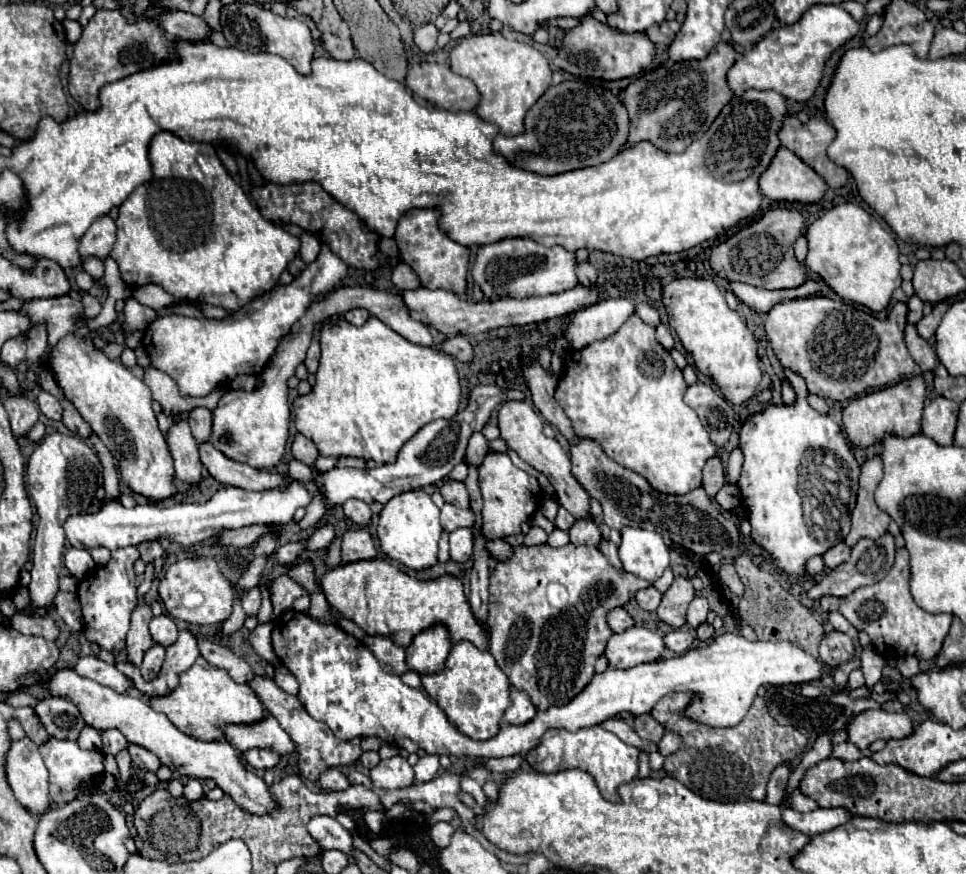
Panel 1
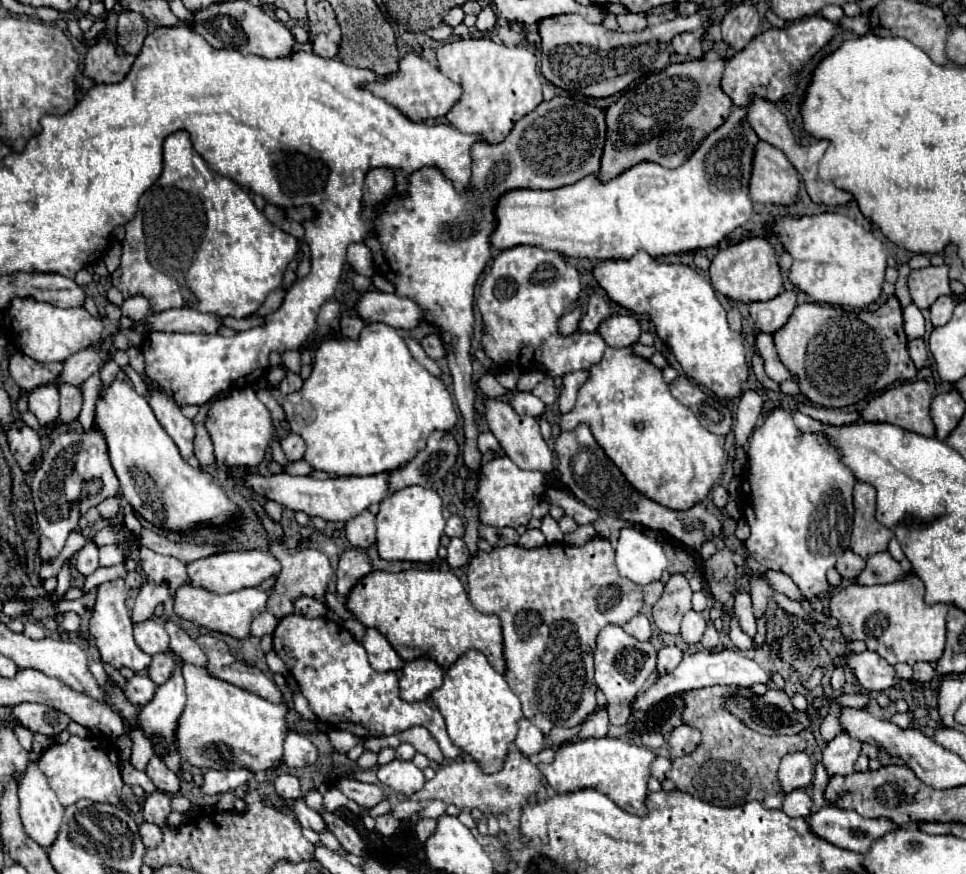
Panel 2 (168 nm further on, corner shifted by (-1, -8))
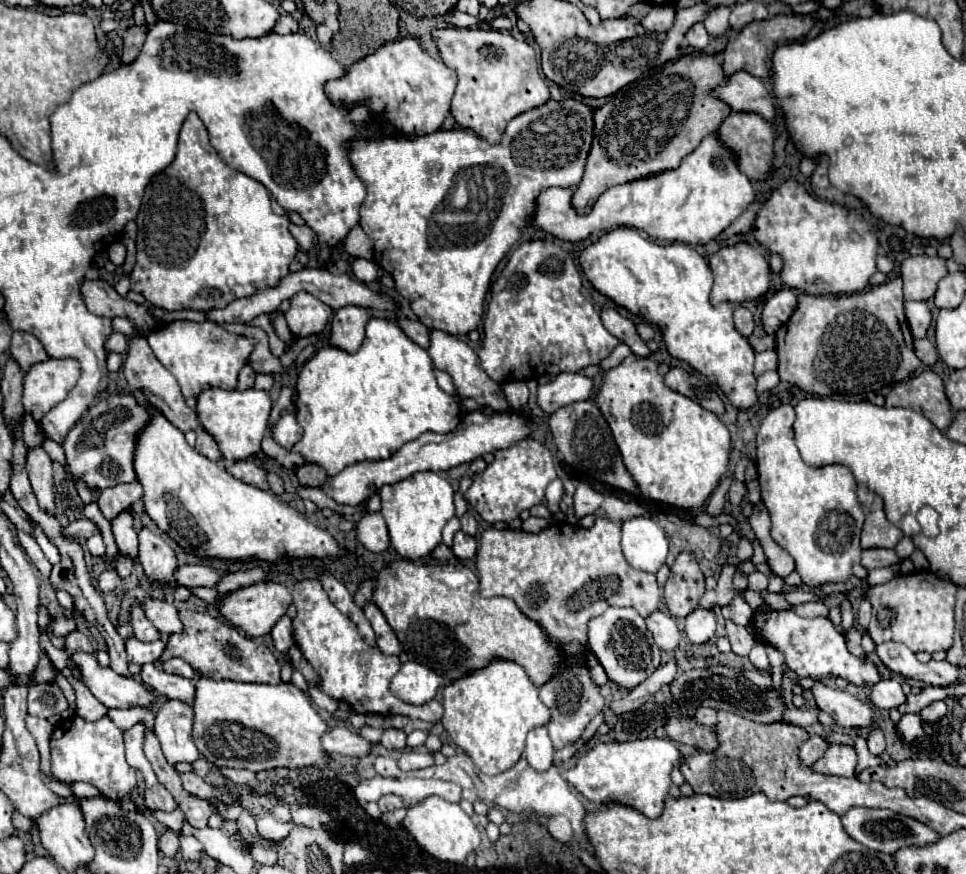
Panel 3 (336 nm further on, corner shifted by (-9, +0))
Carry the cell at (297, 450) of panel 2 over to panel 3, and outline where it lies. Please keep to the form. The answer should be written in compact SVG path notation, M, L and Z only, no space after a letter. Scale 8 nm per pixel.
M283 414L277 426L273 428L273 440L283 448L293 448L303 436L303 428L297 424L295 416Z

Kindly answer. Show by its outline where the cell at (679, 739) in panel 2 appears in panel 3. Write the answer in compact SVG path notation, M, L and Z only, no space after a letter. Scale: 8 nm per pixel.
M699 708L699 710L695 712L693 720L695 720L697 724L701 724L701 726L713 728L713 726L717 724L717 716L715 716L715 714L717 714L717 712L715 712L713 708Z

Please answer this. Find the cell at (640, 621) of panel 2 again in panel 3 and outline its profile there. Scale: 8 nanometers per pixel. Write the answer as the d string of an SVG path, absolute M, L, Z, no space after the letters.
M655 610L653 614L649 614L645 618L647 622L647 630L653 634L655 638L655 644L661 648L661 650L675 650L677 648L677 642L679 642L679 628L675 624L675 618L661 612L661 610Z

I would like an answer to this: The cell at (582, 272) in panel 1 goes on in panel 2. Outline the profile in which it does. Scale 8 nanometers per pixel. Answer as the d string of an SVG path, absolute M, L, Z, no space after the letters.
M591 294L587 302L587 312L579 322L579 330L583 332L597 332L599 324L611 316L607 302L599 294Z

